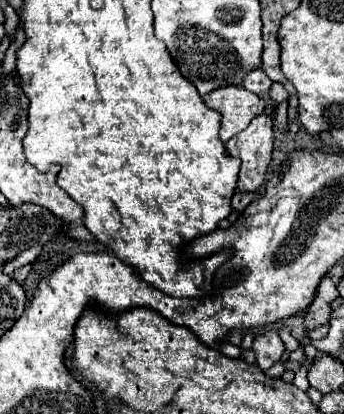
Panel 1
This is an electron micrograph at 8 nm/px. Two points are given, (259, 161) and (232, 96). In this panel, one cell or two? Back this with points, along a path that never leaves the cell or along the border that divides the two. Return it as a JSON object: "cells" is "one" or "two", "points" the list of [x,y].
{"cells":"two","points":[[226,144],[229,139],[247,129],[249,123],[257,115],[265,112]]}

